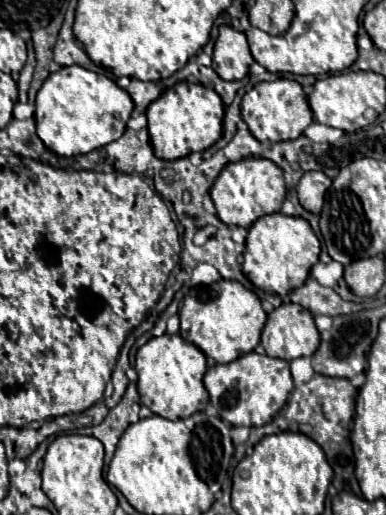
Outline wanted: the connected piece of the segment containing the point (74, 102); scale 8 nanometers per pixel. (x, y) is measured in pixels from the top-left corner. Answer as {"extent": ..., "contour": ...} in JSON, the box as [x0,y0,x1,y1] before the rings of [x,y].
{"extent":[34,65,134,157],"contour":[[[80,65],[62,67],[52,73],[38,91],[34,113],[36,133],[50,151],[62,157],[84,155],[120,139],[132,111],[134,103],[130,95],[118,87],[116,81]]]}

